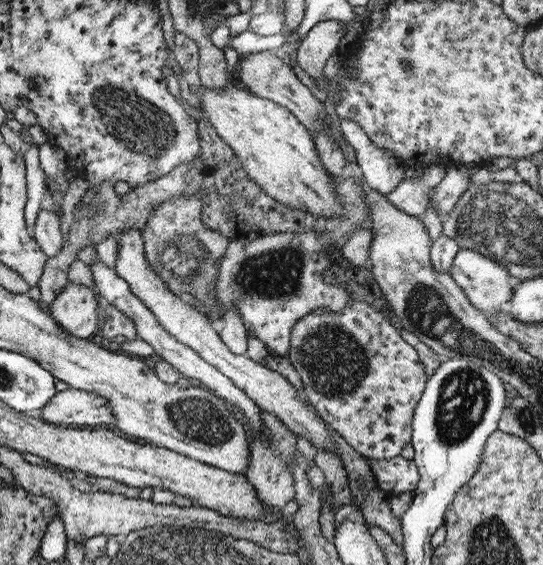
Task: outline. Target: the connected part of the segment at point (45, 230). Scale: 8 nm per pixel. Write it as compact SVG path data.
M39 209L33 227L36 245L52 258L61 250L63 238L60 235L59 215L49 209Z

